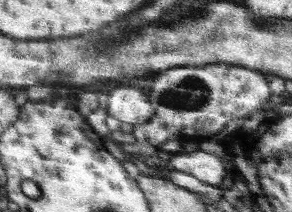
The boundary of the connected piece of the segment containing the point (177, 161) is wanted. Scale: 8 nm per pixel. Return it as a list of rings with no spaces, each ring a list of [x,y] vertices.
[[[198,149],[197,151],[179,154],[166,154],[170,166],[180,172],[192,174],[202,182],[220,186],[228,178],[224,169],[224,160],[218,156]]]

